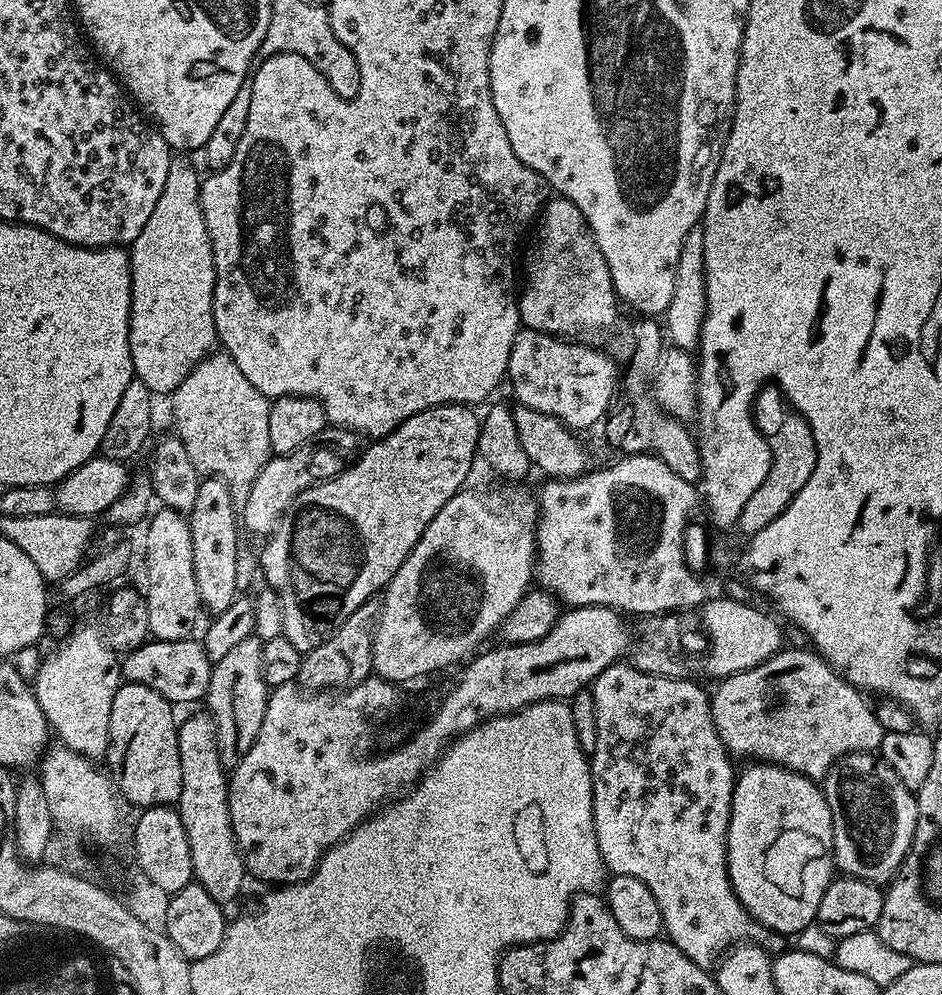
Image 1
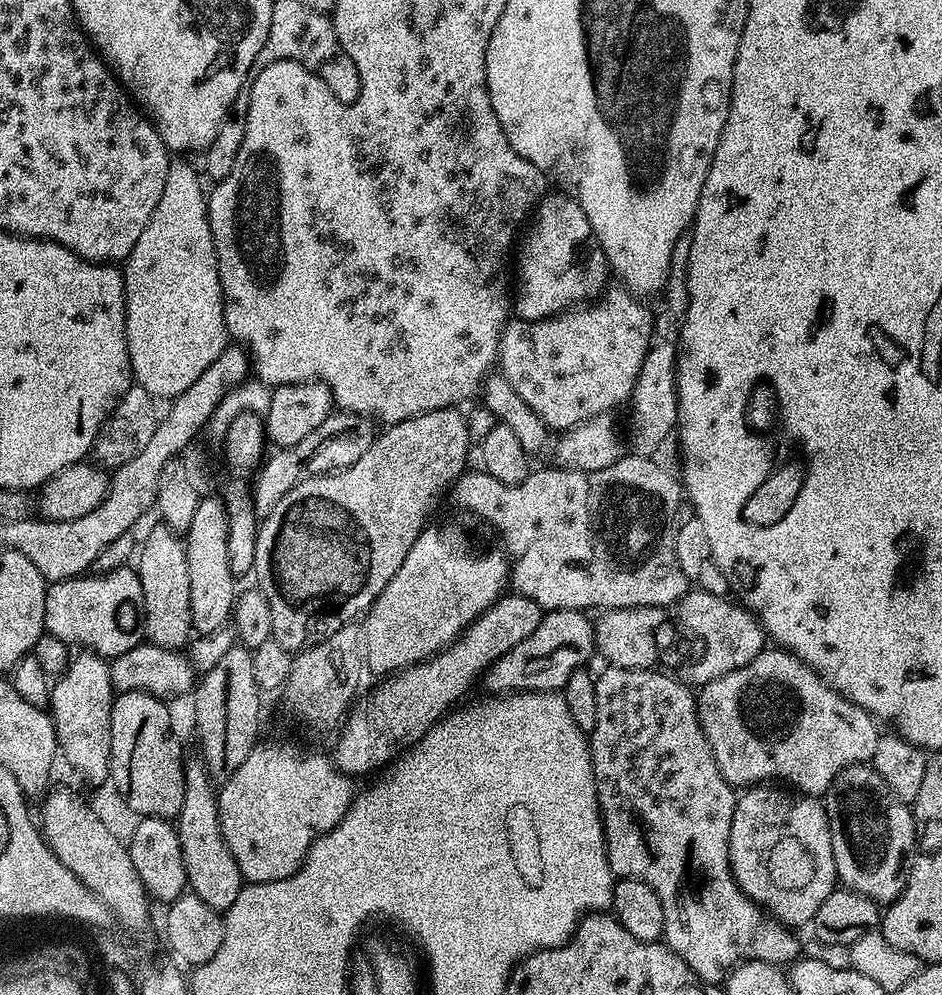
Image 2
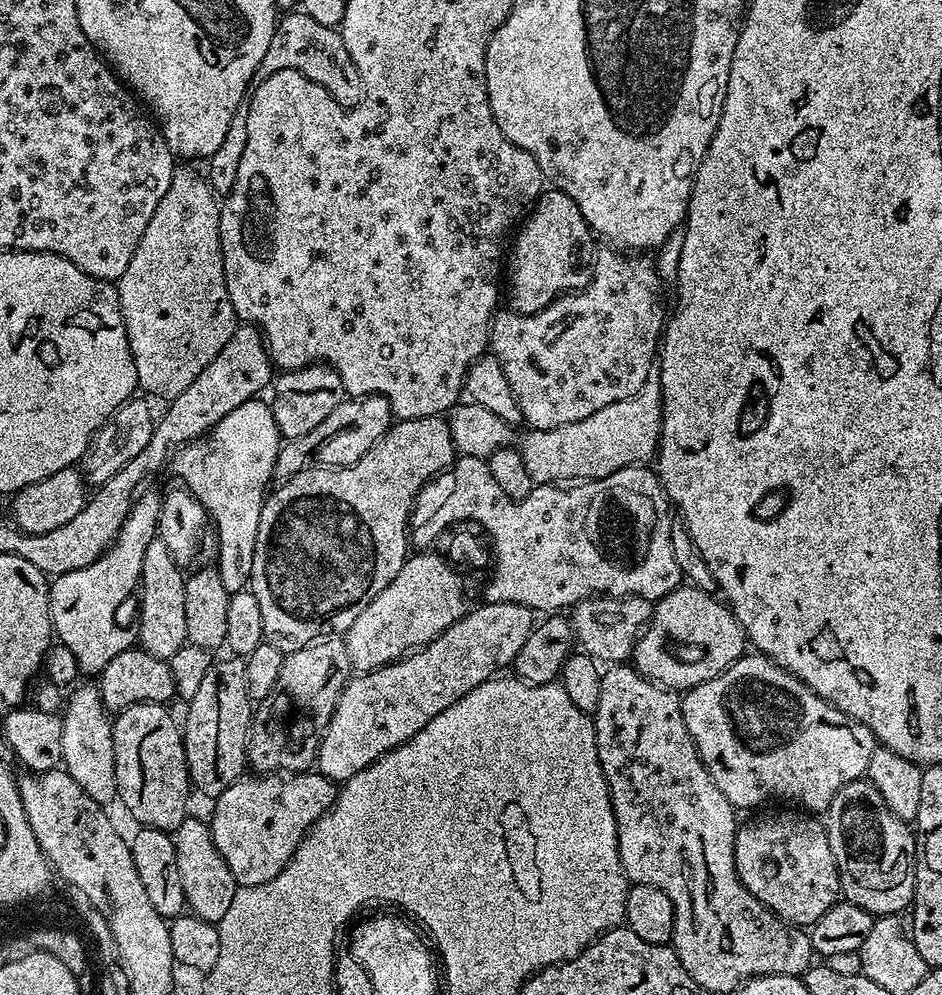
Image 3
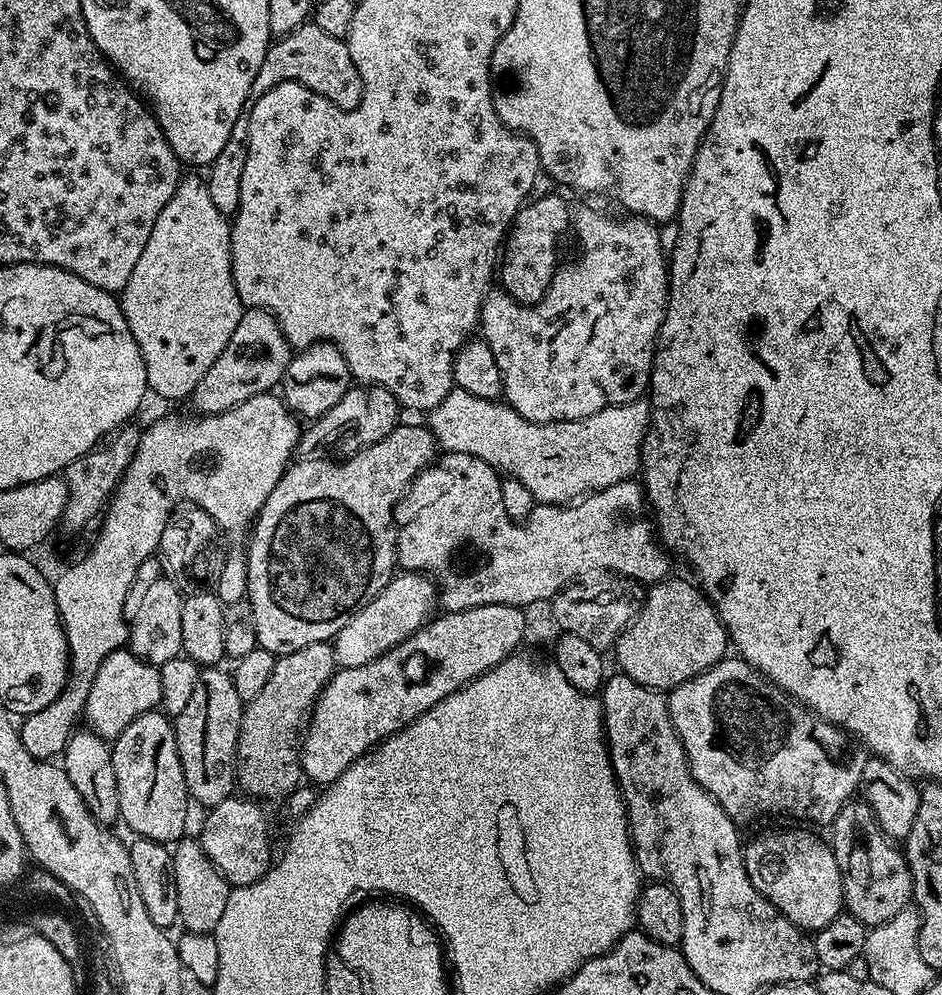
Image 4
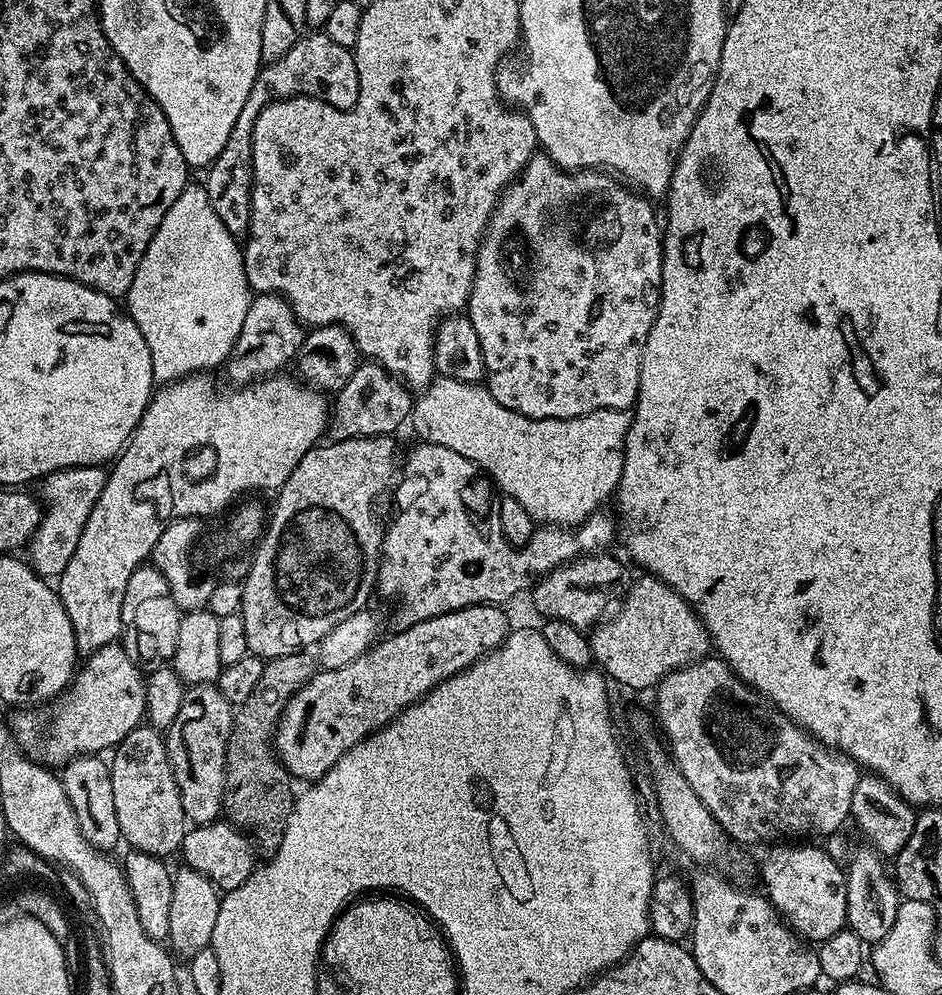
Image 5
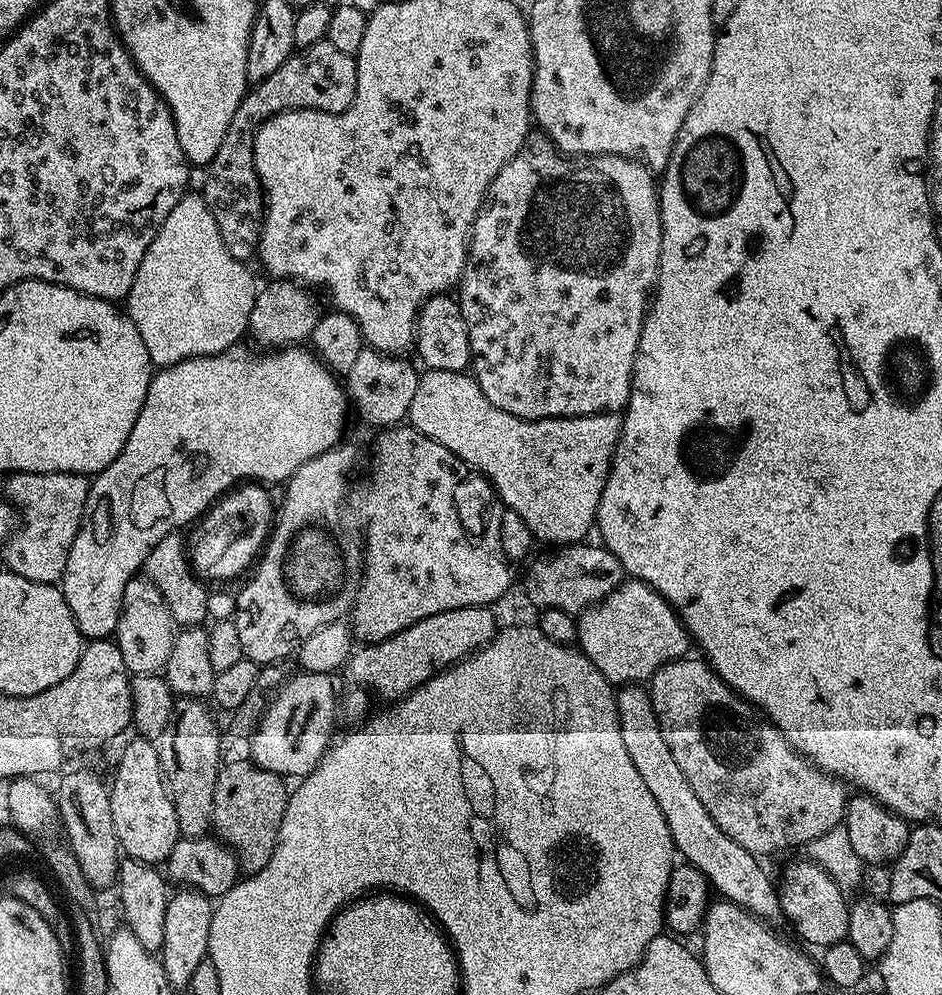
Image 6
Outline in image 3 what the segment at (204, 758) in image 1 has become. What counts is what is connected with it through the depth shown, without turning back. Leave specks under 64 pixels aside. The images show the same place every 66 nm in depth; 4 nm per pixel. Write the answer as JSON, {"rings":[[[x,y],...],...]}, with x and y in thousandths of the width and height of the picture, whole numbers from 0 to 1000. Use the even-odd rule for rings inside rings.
{"rings":[[[197,822],[188,830],[185,837],[189,858],[189,878],[193,878],[193,894],[199,916],[210,924],[232,930],[236,919],[244,911],[253,891],[244,870],[231,858],[231,850],[225,845],[225,833],[212,824]]]}

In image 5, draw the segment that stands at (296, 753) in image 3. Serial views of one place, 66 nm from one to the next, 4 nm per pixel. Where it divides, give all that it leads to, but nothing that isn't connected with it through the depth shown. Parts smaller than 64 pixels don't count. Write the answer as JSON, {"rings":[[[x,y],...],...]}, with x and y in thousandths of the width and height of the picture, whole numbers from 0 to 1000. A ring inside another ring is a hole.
{"rings":[[[327,653],[288,660],[281,666],[278,681],[274,681],[274,689],[270,689],[265,702],[249,709],[246,718],[246,733],[240,754],[242,769],[238,772],[236,816],[252,832],[265,837],[275,859],[280,862],[288,862],[295,854],[312,807],[312,781],[291,759],[293,727],[297,725],[304,706],[337,674],[337,664]]]}

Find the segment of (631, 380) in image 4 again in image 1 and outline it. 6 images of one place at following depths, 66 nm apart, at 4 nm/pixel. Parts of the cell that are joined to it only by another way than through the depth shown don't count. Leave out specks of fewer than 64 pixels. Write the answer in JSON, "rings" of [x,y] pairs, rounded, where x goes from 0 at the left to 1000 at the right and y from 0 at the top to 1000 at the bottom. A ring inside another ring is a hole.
{"rings":[[[553,329],[551,336],[546,340],[546,348],[541,352],[541,364],[539,365],[539,377],[537,379],[538,385],[544,385],[544,394],[549,398],[551,405],[558,410],[566,410],[568,414],[574,414],[575,416],[584,416],[588,420],[592,420],[598,424],[601,429],[608,432],[617,432],[616,430],[628,430],[638,425],[641,419],[645,417],[646,410],[650,409],[655,397],[656,391],[660,385],[660,374],[654,366],[644,358],[641,354],[636,354],[636,349],[625,348],[620,344],[608,344],[606,342],[600,342],[592,338],[581,338],[577,334],[572,334],[566,330]]]}

